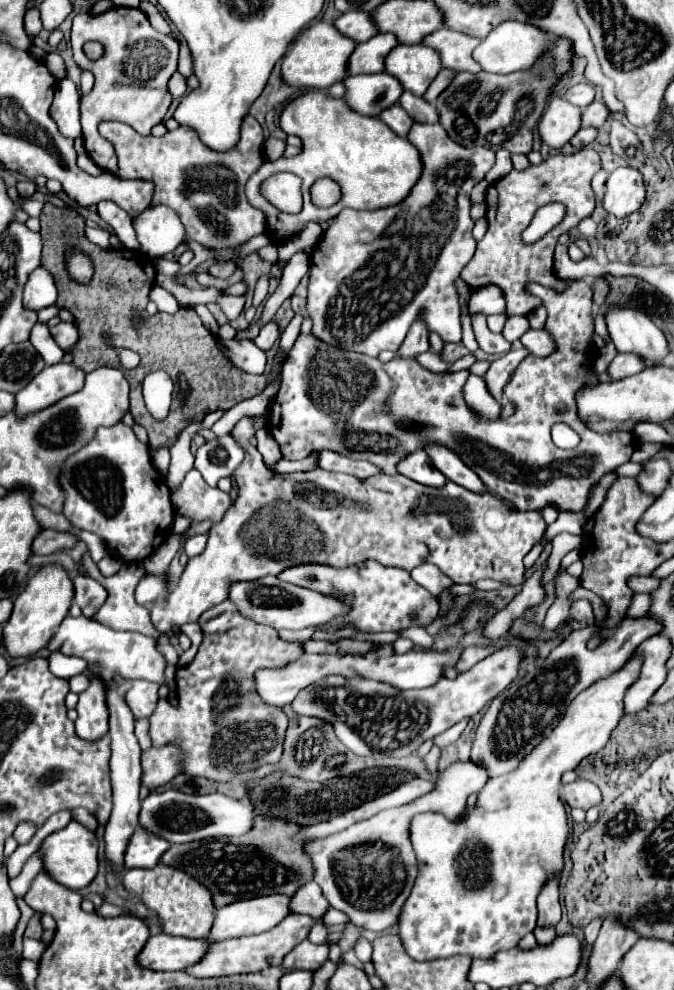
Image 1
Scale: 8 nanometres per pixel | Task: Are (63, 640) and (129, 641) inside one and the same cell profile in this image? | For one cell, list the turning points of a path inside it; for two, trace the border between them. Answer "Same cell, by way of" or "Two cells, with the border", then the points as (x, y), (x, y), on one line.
Same cell, by way of (94, 634)

